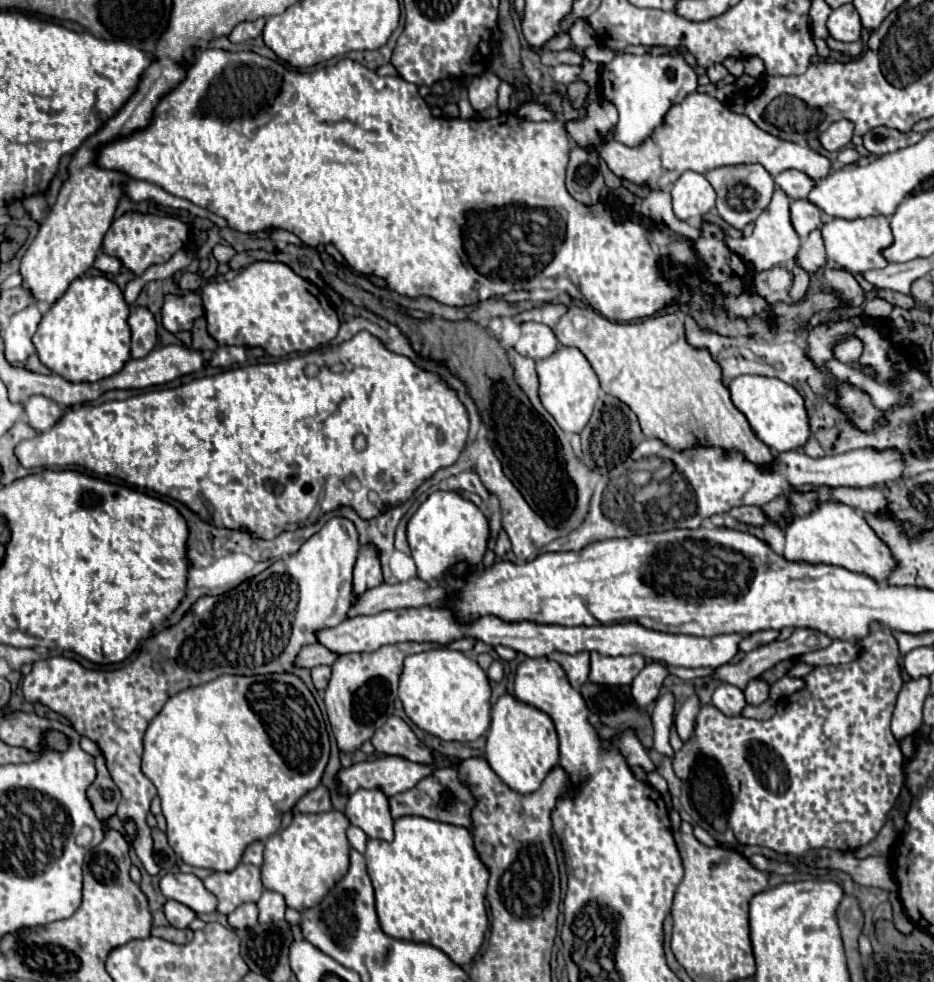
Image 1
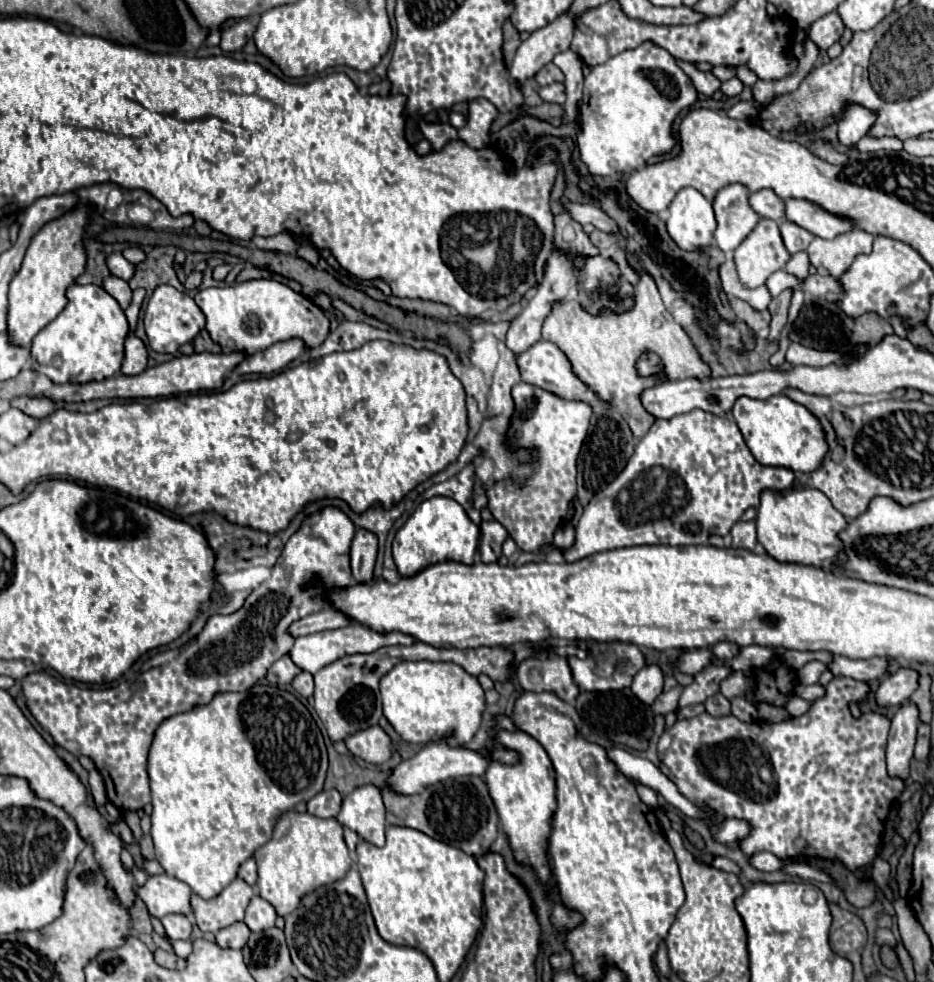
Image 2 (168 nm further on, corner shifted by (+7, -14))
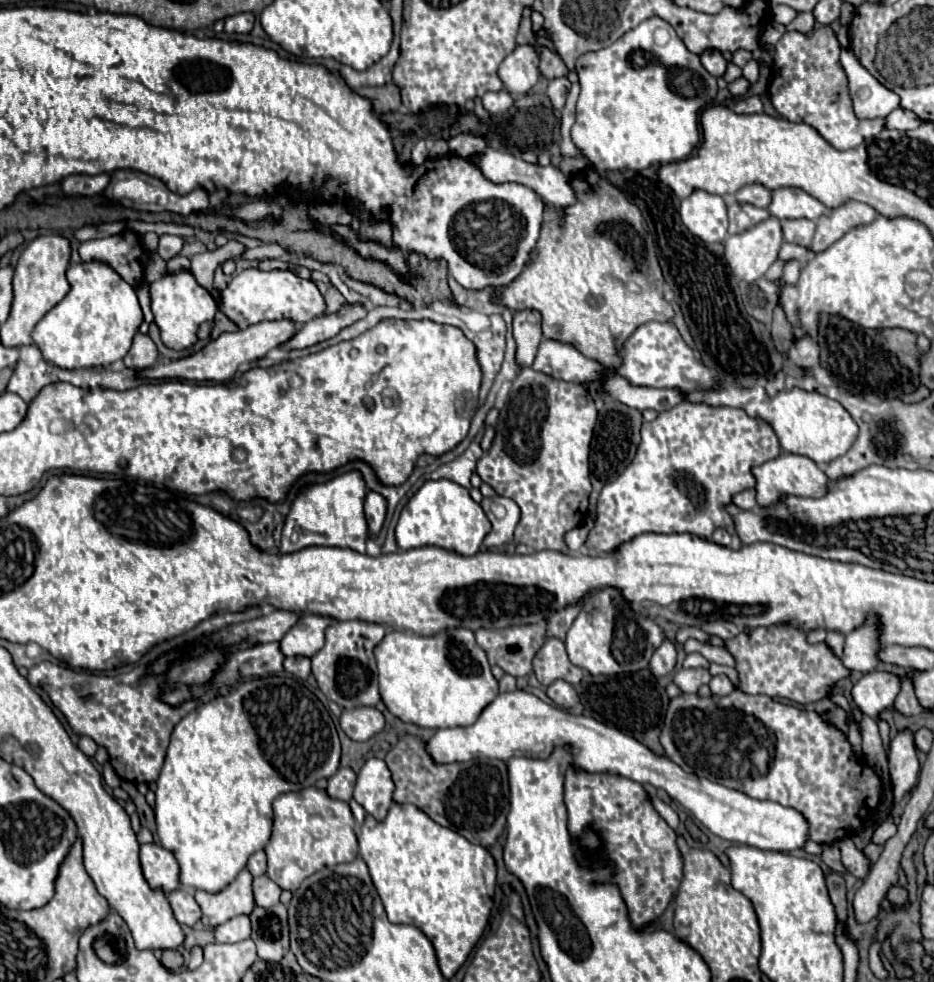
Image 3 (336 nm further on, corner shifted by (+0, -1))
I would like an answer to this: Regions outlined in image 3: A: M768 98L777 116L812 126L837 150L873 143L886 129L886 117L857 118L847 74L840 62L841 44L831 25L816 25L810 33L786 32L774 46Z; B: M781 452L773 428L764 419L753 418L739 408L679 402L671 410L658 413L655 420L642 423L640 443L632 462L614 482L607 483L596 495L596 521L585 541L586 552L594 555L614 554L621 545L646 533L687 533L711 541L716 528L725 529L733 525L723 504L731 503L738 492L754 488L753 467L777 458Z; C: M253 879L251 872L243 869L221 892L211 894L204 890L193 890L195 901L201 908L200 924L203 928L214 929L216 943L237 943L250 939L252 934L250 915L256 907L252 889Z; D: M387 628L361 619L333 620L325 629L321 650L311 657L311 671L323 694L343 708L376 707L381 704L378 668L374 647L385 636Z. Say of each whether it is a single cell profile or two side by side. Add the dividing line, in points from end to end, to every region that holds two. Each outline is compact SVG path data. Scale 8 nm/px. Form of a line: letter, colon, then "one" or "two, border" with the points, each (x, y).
A: one
B: one
C: two, border (249, 915), (236, 915), (214, 929)
D: one

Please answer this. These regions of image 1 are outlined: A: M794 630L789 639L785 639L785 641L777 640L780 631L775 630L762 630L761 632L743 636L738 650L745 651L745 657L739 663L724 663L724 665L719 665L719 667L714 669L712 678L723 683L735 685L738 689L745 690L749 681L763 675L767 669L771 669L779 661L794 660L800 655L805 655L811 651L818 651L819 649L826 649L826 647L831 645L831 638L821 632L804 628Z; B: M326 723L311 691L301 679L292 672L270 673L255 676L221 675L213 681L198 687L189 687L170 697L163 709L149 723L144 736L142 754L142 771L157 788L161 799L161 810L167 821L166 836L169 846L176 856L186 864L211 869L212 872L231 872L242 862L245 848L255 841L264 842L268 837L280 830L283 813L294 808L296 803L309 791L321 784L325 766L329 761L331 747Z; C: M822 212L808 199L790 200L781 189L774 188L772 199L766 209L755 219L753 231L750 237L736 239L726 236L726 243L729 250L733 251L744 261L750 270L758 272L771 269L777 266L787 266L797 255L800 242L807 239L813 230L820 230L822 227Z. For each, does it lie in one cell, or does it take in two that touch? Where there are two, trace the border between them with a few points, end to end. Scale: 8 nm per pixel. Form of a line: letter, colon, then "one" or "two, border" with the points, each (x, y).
A: two, border (776, 640), (761, 644), (746, 652)
B: one
C: two, border (790, 200), (790, 222), (801, 240)

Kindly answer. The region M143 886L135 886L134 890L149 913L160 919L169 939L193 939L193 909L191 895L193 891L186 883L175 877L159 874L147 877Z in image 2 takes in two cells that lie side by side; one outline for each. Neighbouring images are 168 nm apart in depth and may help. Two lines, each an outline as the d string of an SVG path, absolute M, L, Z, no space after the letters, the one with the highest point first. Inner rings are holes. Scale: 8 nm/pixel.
M166 874L148 876L145 883L141 887L135 886L134 890L155 918L160 919L168 914L180 914L192 918L193 891L186 886L186 883Z
M168 914L160 918L160 922L164 926L169 939L193 939L192 929L195 931L194 921L186 915Z

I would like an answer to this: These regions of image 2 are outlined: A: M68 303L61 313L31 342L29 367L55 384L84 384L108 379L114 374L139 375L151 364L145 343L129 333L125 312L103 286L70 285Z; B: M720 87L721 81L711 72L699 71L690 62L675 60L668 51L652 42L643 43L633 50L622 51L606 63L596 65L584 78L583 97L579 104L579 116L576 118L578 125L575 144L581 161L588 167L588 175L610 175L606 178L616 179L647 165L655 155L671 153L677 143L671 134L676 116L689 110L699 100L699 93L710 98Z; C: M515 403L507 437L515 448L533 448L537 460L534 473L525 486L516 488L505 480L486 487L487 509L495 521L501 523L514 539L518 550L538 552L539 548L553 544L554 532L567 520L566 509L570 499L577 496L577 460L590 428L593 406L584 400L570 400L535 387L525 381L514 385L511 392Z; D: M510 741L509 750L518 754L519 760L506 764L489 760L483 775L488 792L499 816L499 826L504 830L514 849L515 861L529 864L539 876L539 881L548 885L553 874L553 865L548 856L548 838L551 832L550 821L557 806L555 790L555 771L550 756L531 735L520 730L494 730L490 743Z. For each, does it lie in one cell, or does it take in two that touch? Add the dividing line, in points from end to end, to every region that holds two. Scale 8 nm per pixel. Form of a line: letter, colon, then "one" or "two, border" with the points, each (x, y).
A: two, border (129, 333), (123, 343), (124, 356), (120, 372)
B: two, border (678, 61), (676, 63), (699, 92)
C: one
D: one

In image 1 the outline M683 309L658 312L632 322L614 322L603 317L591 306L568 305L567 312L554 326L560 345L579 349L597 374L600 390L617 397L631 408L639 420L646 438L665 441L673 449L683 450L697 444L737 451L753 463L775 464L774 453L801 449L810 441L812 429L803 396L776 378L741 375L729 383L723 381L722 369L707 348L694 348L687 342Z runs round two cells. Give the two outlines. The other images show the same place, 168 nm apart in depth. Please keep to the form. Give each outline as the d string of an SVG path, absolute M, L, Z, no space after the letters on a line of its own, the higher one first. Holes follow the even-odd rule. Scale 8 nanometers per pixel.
M568 305L567 312L554 326L560 345L579 349L597 374L600 390L617 397L631 408L639 420L646 438L665 441L673 449L683 450L697 444L737 451L753 463L764 466L775 464L774 452L755 435L745 415L732 404L728 383L723 381L722 369L707 348L694 348L687 342L683 309L658 312L632 322L614 322L603 317L591 306Z
M741 375L728 383L732 404L745 415L758 439L774 453L801 449L810 441L812 429L803 396L776 378L759 375Z

